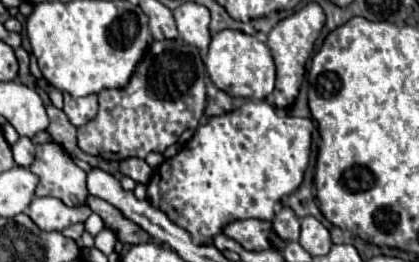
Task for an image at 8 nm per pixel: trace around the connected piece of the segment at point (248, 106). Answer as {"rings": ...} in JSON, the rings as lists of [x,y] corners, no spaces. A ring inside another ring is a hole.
{"rings":[[[250,100],[238,110],[234,108],[222,116],[210,116],[208,122],[196,128],[192,140],[174,158],[164,160],[154,172],[148,184],[148,200],[152,200],[152,204],[166,212],[172,222],[182,226],[200,244],[210,244],[212,238],[220,234],[222,226],[232,220],[252,216],[272,220],[274,204],[292,194],[304,178],[312,128],[310,118],[290,116],[286,110],[274,109],[266,100]]]}

